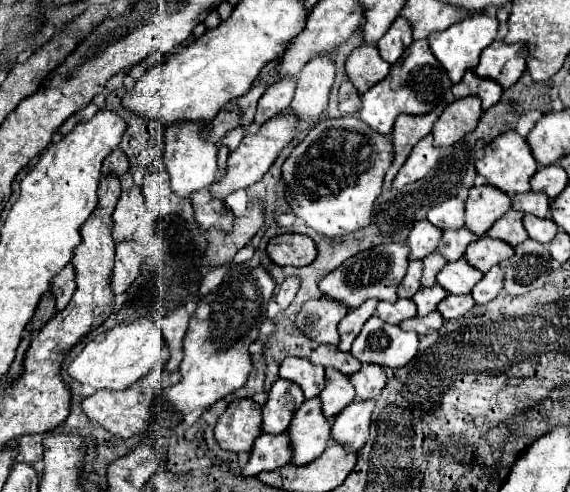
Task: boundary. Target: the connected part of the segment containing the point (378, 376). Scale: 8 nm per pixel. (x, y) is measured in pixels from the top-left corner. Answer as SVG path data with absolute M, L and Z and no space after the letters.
M368 365L368 367L362 367L358 373L354 373L350 377L350 383L356 389L356 401L368 401L378 397L378 393L386 385L386 375L382 367Z

